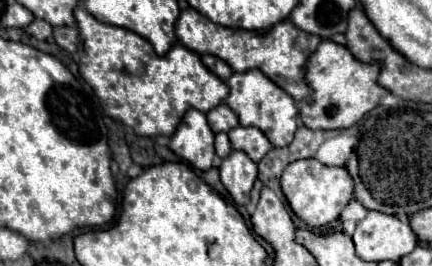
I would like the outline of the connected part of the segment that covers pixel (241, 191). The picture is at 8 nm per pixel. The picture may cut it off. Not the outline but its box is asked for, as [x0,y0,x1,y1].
[221,151,257,205]

